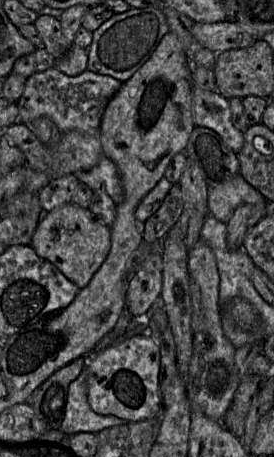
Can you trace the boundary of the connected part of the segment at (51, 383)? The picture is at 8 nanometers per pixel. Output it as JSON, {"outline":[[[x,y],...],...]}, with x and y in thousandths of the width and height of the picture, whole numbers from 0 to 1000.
{"outline":[[[288,781],[186,818],[102,869],[95,882],[172,928],[215,941],[237,908],[252,840],[318,799],[325,781]]]}

